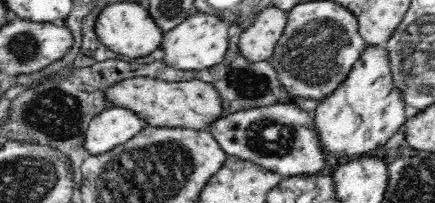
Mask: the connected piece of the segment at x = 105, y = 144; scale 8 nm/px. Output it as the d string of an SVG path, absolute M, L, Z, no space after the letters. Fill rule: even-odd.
M112 106L92 118L85 136L89 154L103 154L131 141L150 125L137 112L123 106Z

